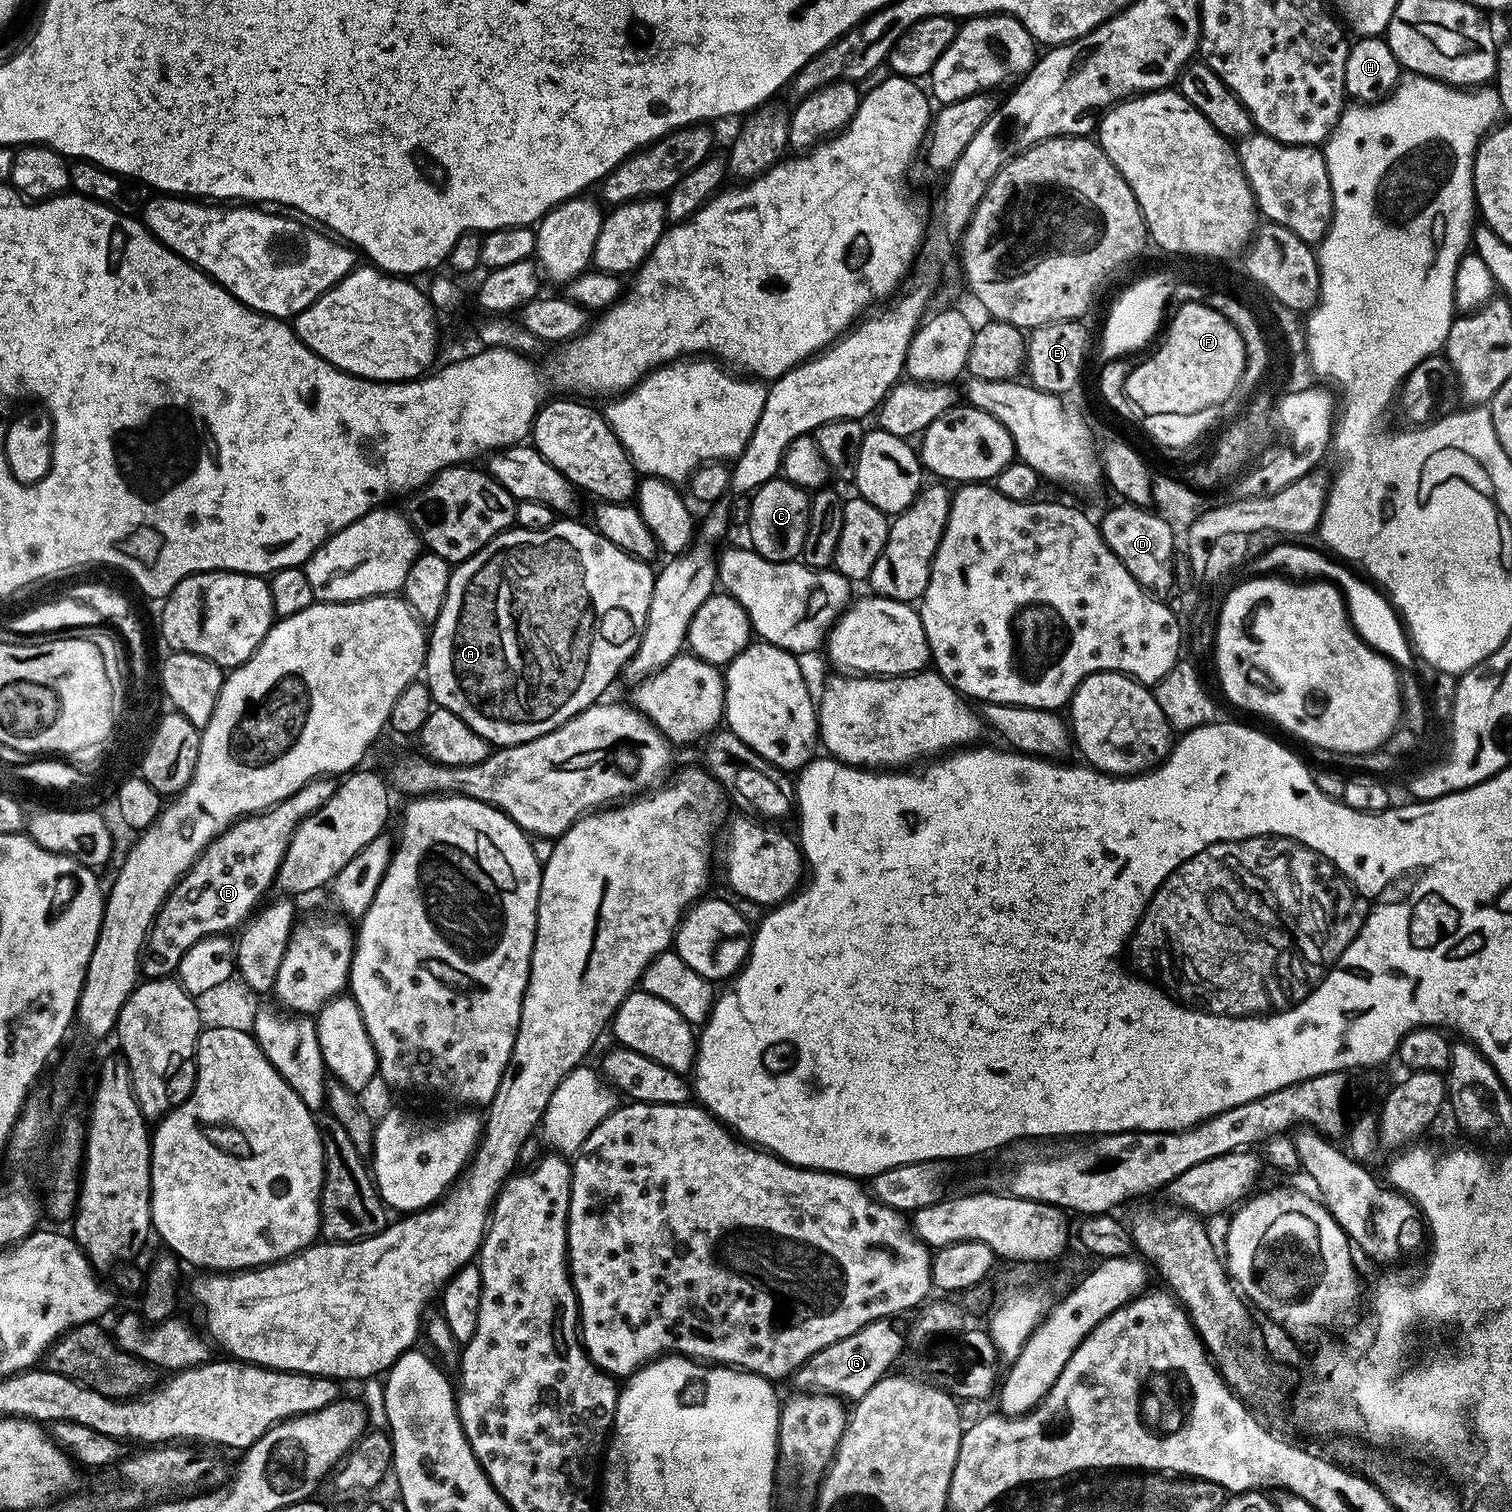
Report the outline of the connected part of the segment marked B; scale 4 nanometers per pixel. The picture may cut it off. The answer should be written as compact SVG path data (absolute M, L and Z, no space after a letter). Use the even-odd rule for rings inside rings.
M332 778L312 780L290 798L265 812L237 820L221 836L211 840L158 910L146 945L147 951L156 956L148 954L143 957L143 975L148 978L171 977L180 965L182 954L186 954L194 942L239 929L257 911L268 887L270 890L275 885L296 828L308 815L314 815L330 801L337 785Z

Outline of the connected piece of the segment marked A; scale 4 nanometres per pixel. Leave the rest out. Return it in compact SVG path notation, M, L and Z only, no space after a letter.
M560 518L546 530L526 530L513 526L508 531L498 534L482 550L478 550L470 558L455 565L450 578L450 586L446 590L446 602L442 602L442 614L430 626L428 636L428 656L424 660L423 675L426 677L428 689L432 691L432 699L439 707L458 714L483 740L492 746L509 744L525 744L534 738L561 728L570 718L574 718L591 704L597 703L600 696L623 673L628 659L638 650L638 642L642 638L642 630L646 622L646 614L650 610L650 594L654 590L656 572L653 565L646 560L639 560L626 550L614 546L595 527L579 524L576 518Z

